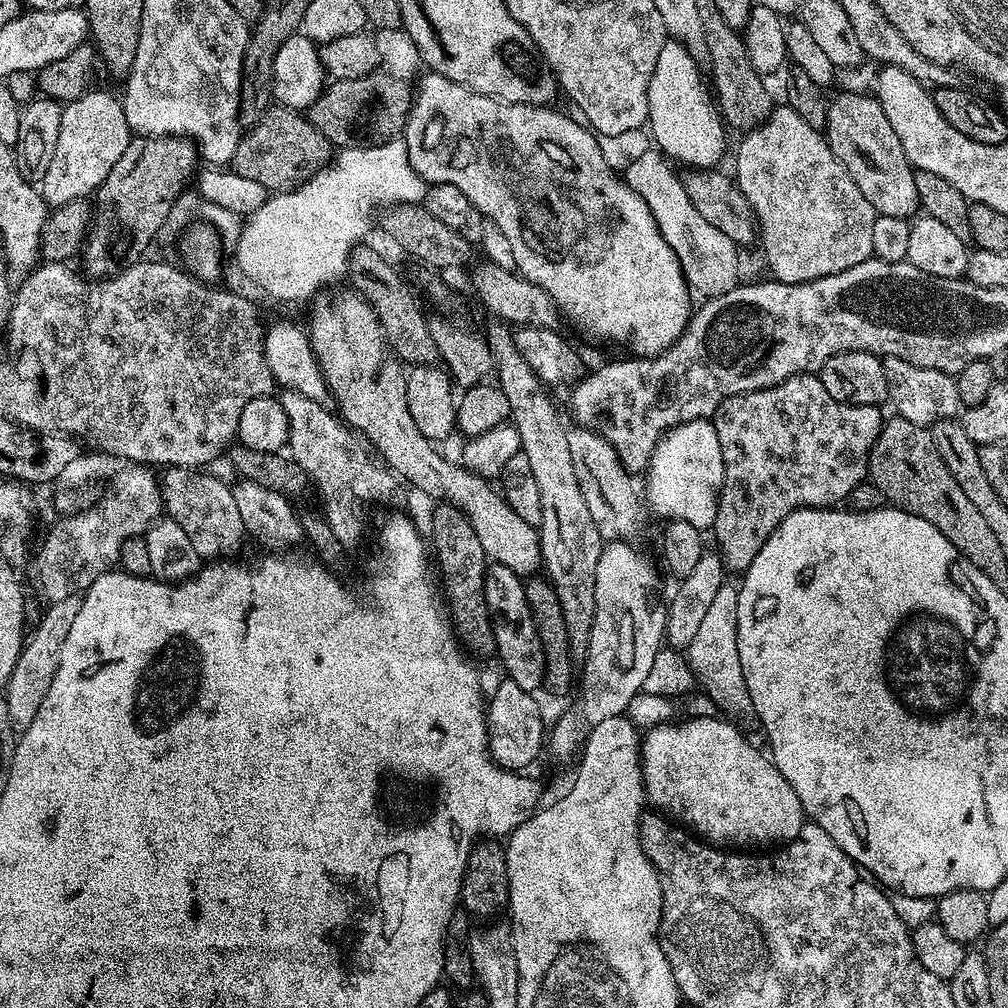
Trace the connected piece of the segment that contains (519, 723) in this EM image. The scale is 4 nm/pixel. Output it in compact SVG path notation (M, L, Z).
M507 678L501 679L501 684L493 690L486 704L486 719L488 721L488 753L492 761L507 772L523 773L540 756L540 751L546 748L546 724L540 713L540 704L533 693L522 690L518 682Z

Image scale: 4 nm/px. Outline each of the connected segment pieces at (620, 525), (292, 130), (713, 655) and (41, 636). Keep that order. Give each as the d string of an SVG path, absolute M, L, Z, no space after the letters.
M576 426L568 433L568 441L570 442L570 459L574 461L574 474L578 474L578 486L582 486L582 498L586 498L586 507L590 510L590 515L594 518L594 526L598 526L598 534L605 542L611 542L614 540L623 540L625 542L635 541L635 536L639 534L644 528L644 512L646 516L646 508L642 503L641 493L632 485L633 477L629 471L624 468L623 463L620 461L619 454L616 452L614 445L611 444L607 435L601 434L599 431L593 430L589 427Z
M274 104L263 114L259 122L241 137L238 150L235 152L230 166L238 175L255 180L264 186L269 193L291 192L293 189L299 188L304 181L329 163L333 152L334 148L329 140L299 111L286 108L284 105Z
M725 582L718 590L718 595L714 602L708 607L704 621L698 629L698 635L694 642L686 649L686 660L692 671L698 677L699 683L708 687L708 692L712 696L717 696L728 708L751 709L750 694L746 690L746 678L742 678L742 662L738 658L738 626L736 625L736 615L738 614L738 588L735 583Z
M70 596L61 600L53 600L47 605L44 617L36 624L36 629L31 629L30 635L25 639L24 648L20 651L18 662L14 666L14 674L10 674L8 687L3 689L2 707L8 711L8 722L13 733L24 732L34 722L34 714L38 714L38 706L42 706L42 698L50 691L50 684L54 682L54 674L58 670L58 658L62 658L62 646L66 642L66 634L70 634L70 626L74 626L74 618L80 609L80 596Z

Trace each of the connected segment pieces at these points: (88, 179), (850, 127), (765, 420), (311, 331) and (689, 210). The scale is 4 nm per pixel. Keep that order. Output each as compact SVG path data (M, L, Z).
M89 90L77 100L67 101L62 107L62 127L58 130L58 147L50 170L46 170L38 191L45 204L60 208L66 202L91 197L110 174L118 158L125 153L130 141L124 105L108 92Z
M840 92L831 97L826 139L830 150L844 163L844 169L850 178L854 178L858 190L862 190L866 202L870 202L877 214L907 221L921 211L916 172L902 150L898 134L894 134L894 126L890 126L890 118L886 118L886 110L882 110L875 95Z
M816 374L792 376L778 386L772 386L766 390L754 390L750 393L734 394L733 397L726 397L721 402L716 410L714 423L718 434L718 442L722 446L724 486L720 490L720 504L716 508L716 520L712 523L710 532L711 535L716 535L717 545L715 544L715 547L719 551L721 562L724 563L724 567L729 573L743 574L750 566L750 562L754 562L758 550L762 550L766 538L770 538L770 534L774 534L777 526L791 512L797 512L800 508L835 508L843 505L847 501L848 495L854 490L854 486L865 483L868 474L870 450L880 436L880 429L886 423L885 417L880 417L880 411L881 409L874 404L870 406L843 404L834 398L830 398L830 394L826 394L826 386L822 386L820 377Z
M325 286L312 297L312 317L306 323L306 331L316 351L320 375L328 385L331 399L336 399L335 407L344 423L380 451L379 459L405 485L413 484L418 491L433 496L436 502L453 504L462 510L491 563L506 566L522 578L531 577L542 564L539 531L522 522L485 477L477 476L463 463L447 460L432 445L435 443L420 433L410 403L405 369L399 359L388 360L388 339L378 314L374 314L371 302L355 288L336 287L340 286Z
M650 150L639 156L630 167L623 169L622 179L625 184L630 186L630 190L634 190L634 194L638 194L642 198L642 202L646 202L646 206L650 206L650 210L654 214L654 222L658 226L662 238L666 238L670 250L674 250L674 254L680 260L684 276L688 280L689 289L696 294L701 292L701 297L704 298L726 294L738 284L738 279L736 280L738 270L736 266L737 249L732 240L726 238L726 234L714 230L714 226L710 226L710 222L706 222L706 218L702 218L702 214L698 214L694 202L690 202L690 198L683 190L681 177L675 176L671 167L673 168L673 165L663 152Z

